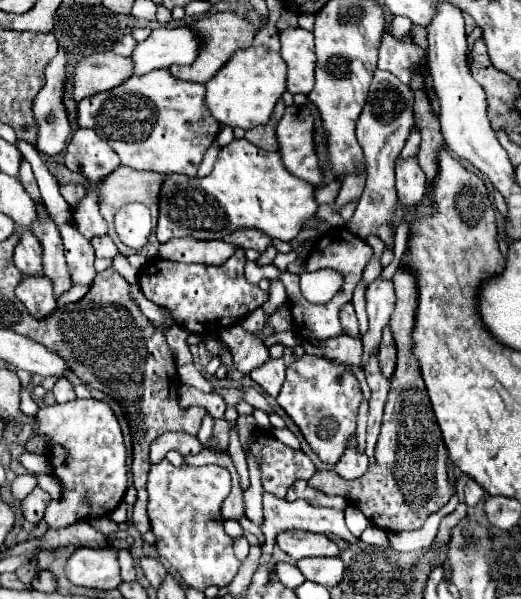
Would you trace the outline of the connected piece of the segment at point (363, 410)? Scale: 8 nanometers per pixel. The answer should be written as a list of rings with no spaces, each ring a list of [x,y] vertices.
[[[367,399],[361,401],[359,415],[357,415],[357,441],[361,451],[365,449],[365,425],[367,425]]]

